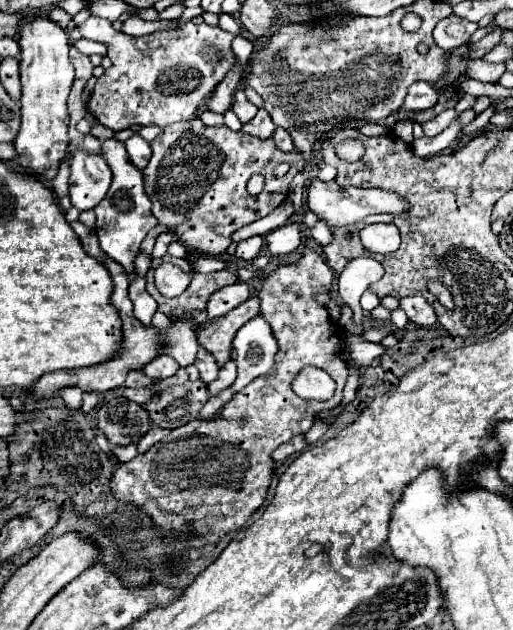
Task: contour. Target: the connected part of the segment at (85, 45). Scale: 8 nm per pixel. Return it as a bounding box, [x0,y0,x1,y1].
[74,39,107,55]

